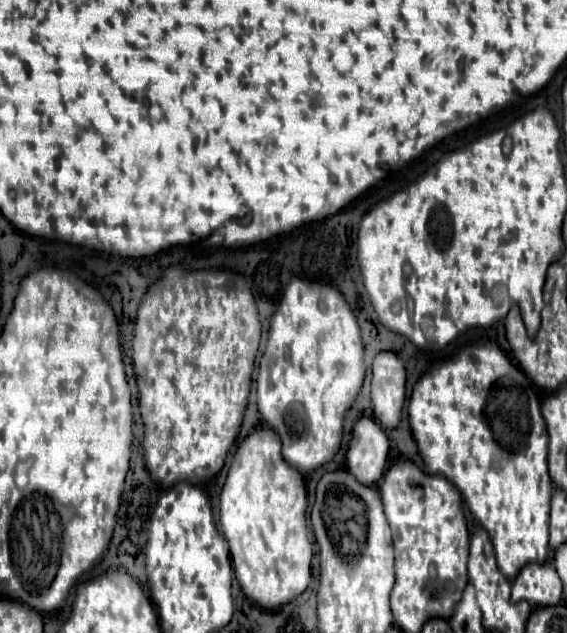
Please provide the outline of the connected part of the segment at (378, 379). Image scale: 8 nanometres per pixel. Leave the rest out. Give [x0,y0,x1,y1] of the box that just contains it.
[372,351,406,427]

